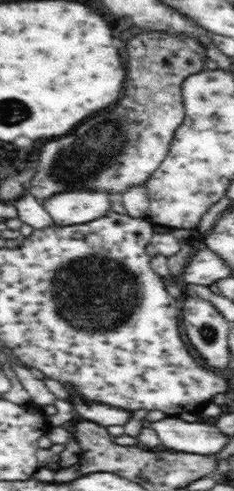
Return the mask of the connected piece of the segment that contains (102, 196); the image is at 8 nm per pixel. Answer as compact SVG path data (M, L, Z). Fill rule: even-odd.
M66 190L44 200L53 224L73 226L100 218L111 210L112 196L106 190Z

